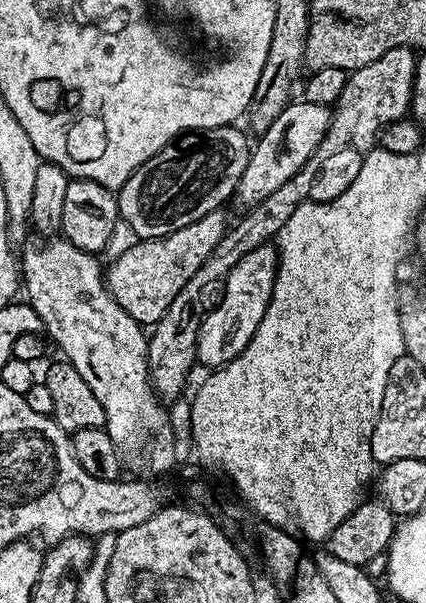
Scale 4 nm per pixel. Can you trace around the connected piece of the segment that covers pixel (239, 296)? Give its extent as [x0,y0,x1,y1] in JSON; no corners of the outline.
[195,243,279,370]

